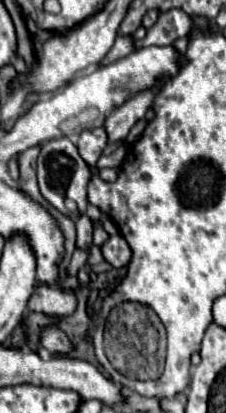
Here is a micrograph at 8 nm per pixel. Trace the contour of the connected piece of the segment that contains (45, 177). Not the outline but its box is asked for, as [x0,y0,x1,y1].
[37,138,93,214]

